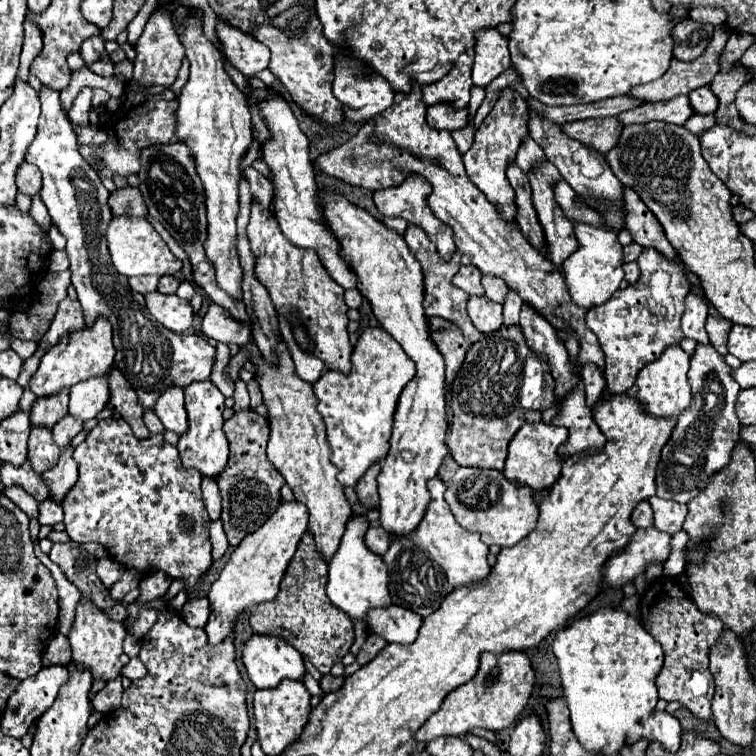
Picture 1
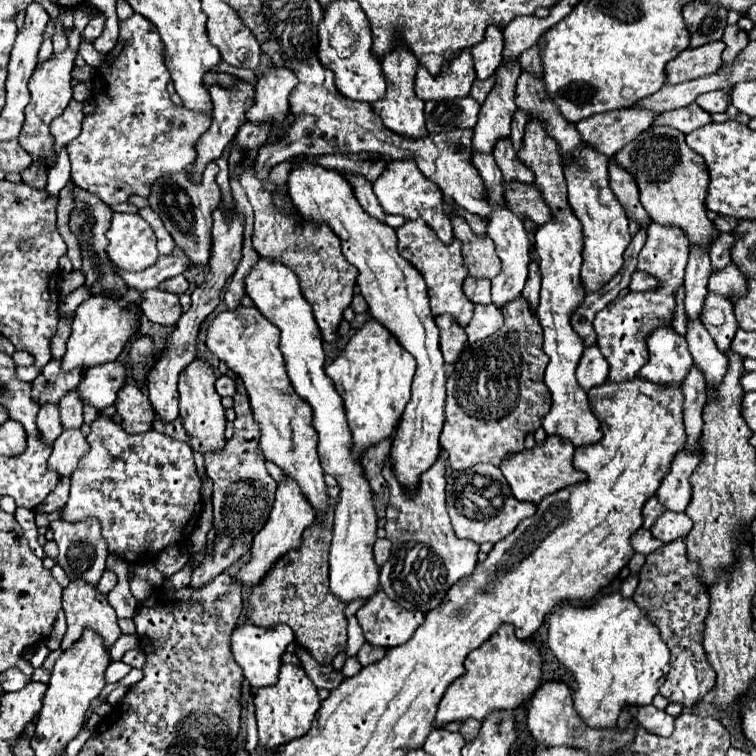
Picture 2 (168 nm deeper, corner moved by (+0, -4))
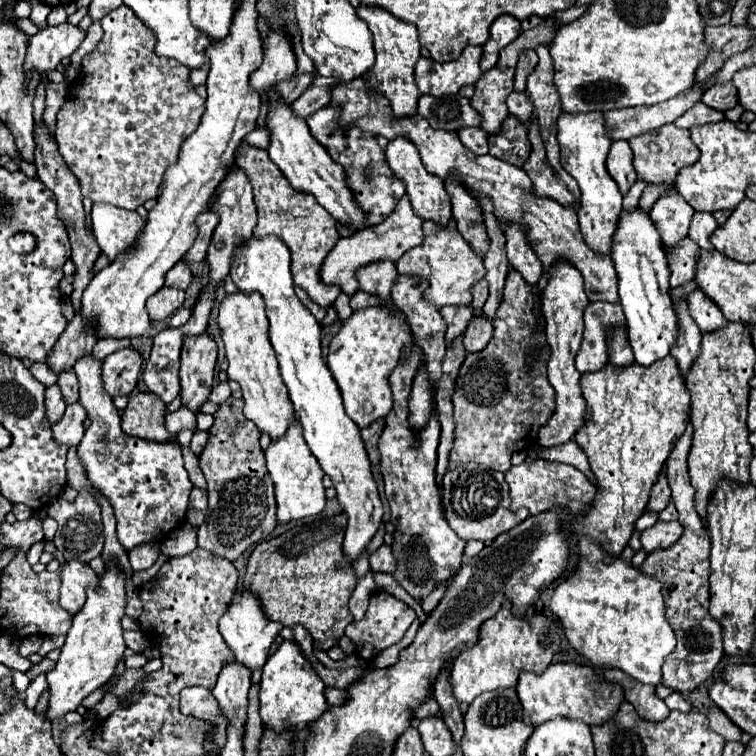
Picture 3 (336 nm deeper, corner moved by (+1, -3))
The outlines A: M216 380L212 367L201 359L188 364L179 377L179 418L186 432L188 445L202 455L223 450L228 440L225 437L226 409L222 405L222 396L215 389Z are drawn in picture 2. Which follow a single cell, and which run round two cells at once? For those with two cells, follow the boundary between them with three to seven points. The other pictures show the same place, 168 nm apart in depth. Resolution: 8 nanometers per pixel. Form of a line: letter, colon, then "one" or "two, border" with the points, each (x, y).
A: one

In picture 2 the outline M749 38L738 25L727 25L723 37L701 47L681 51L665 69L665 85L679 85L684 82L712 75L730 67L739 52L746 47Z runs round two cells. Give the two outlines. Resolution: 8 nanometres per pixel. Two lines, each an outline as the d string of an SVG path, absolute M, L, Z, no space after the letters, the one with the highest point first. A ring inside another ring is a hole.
M727 25L721 41L724 41L726 49L722 52L721 67L719 67L719 70L725 70L725 68L732 65L735 57L746 47L749 38L747 32L740 29L738 25Z
M721 40L684 49L672 62L668 62L665 85L679 85L716 73L721 67L721 55L725 49L726 45Z

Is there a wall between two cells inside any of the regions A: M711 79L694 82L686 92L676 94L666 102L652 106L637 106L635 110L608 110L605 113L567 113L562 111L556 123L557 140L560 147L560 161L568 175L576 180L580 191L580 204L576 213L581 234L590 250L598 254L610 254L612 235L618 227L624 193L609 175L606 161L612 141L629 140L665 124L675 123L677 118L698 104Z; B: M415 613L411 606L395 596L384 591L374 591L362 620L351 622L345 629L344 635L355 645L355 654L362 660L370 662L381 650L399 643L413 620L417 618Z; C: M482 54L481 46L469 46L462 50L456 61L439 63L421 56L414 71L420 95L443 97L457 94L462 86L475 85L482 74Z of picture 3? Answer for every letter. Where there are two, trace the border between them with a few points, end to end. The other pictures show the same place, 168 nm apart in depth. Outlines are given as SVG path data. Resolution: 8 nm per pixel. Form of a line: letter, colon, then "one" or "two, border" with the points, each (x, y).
A: two, border (604, 113), (603, 118), (607, 135), (612, 140)
B: one
C: one

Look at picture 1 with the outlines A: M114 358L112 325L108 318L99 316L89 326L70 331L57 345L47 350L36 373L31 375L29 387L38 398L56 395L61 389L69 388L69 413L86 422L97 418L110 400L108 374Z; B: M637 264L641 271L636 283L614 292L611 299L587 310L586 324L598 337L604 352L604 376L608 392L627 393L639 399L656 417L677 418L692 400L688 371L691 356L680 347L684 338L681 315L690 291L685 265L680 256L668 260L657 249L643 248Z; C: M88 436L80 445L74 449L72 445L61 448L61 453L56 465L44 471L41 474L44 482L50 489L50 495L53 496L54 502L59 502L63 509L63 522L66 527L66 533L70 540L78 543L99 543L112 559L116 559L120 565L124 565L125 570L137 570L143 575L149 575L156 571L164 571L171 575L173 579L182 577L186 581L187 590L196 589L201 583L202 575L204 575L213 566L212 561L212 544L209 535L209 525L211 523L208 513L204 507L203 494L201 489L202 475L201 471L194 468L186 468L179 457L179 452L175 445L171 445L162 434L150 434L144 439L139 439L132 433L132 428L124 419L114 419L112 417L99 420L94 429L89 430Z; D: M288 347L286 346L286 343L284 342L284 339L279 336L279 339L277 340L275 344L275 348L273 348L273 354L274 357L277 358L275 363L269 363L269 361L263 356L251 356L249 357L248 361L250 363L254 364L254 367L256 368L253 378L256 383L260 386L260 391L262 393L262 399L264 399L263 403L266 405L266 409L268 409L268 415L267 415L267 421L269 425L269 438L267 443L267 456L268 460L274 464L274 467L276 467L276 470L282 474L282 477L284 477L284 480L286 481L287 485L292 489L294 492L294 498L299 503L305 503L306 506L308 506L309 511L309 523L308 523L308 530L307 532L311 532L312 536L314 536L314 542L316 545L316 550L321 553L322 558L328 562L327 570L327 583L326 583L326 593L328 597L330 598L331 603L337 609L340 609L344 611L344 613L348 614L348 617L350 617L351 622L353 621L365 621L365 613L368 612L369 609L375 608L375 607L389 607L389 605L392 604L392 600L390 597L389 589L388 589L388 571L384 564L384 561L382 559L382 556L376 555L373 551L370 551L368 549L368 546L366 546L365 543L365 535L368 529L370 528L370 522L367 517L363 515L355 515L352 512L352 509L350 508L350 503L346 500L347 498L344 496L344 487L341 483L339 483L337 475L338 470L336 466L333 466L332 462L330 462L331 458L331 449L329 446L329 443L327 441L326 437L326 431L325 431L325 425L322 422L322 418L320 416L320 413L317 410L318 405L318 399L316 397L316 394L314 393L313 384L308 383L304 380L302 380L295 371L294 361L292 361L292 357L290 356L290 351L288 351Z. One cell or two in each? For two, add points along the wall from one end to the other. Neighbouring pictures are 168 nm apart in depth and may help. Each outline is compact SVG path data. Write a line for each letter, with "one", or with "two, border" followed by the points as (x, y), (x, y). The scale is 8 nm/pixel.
A: two, border (107, 374), (91, 376), (76, 382), (69, 388)
B: two, border (678, 345), (669, 344), (658, 358), (646, 364), (637, 373), (627, 392)
C: two, border (74, 449), (72, 457), (78, 464), (77, 479), (60, 502)
D: two, border (352, 513), (347, 519), (345, 531), (341, 535), (339, 543), (328, 561)

